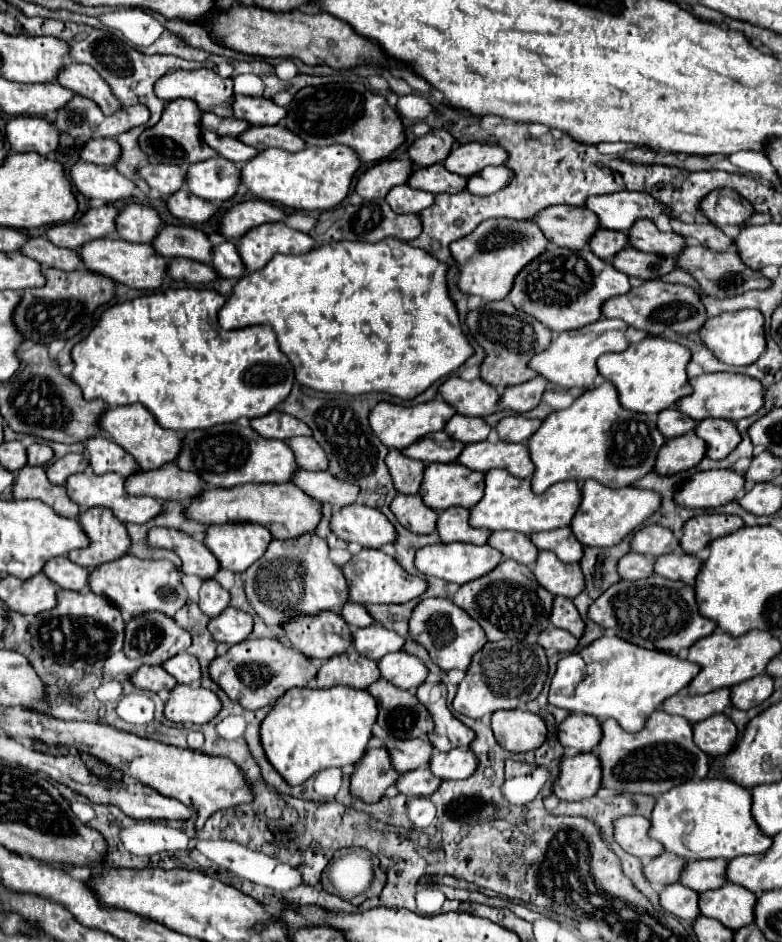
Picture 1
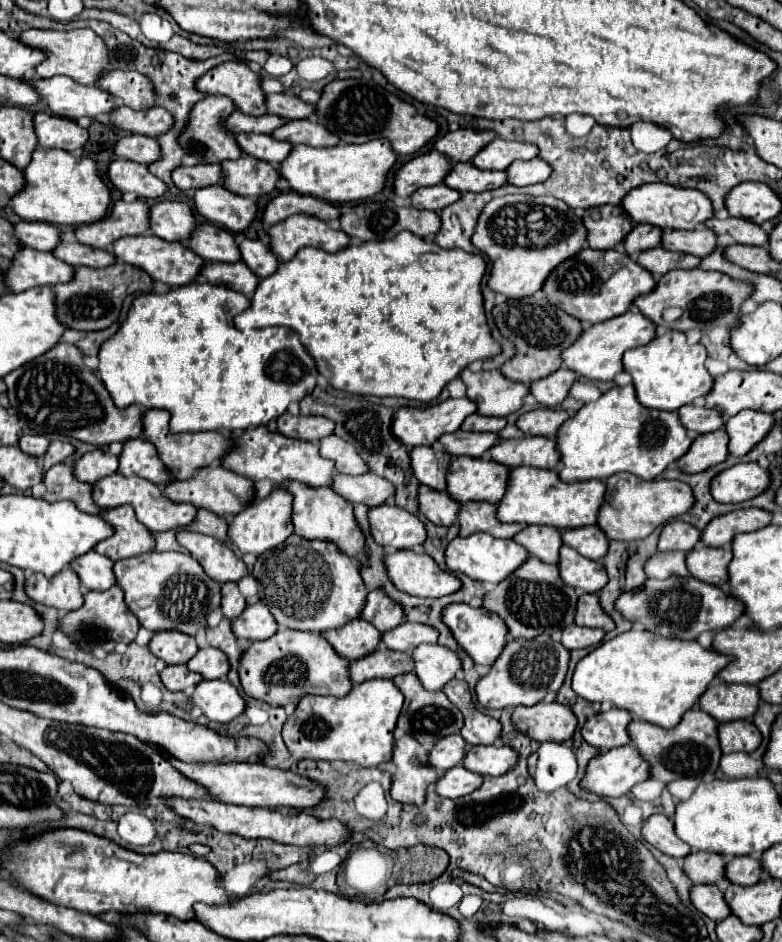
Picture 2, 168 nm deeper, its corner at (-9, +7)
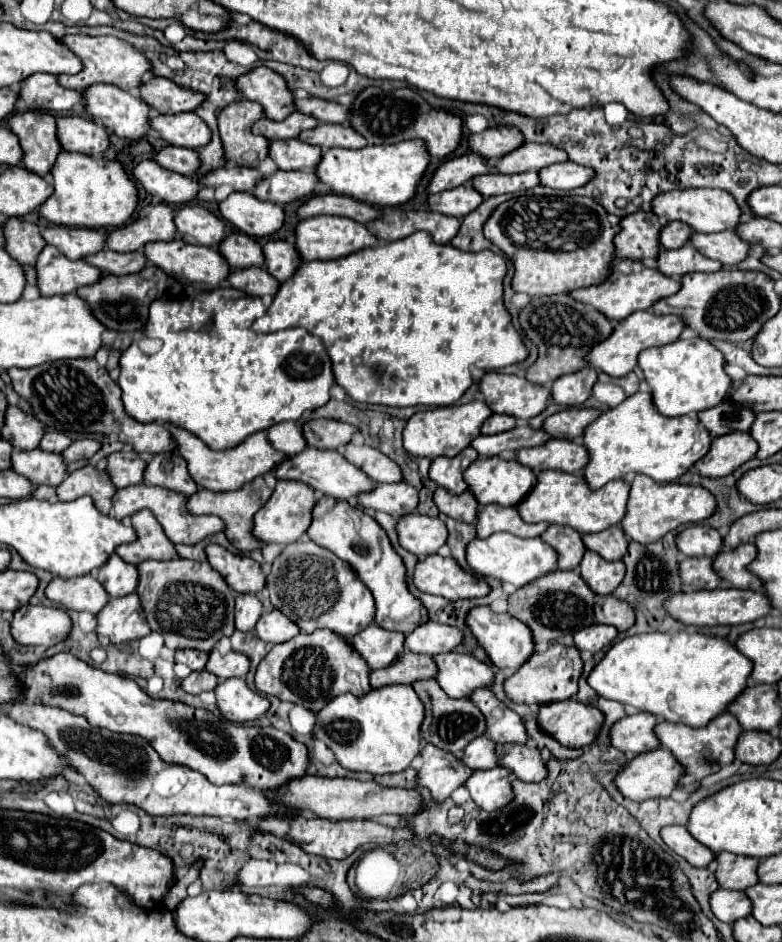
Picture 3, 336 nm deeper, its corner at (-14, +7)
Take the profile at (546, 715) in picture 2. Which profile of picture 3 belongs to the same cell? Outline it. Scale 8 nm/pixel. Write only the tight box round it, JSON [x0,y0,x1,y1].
[538,698,602,748]

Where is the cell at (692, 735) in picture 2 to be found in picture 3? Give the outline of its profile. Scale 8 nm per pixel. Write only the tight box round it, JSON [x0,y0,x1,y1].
[654,712,742,780]

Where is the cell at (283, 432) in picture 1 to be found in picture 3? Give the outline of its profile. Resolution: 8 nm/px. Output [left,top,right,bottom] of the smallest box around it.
[302,418,356,450]

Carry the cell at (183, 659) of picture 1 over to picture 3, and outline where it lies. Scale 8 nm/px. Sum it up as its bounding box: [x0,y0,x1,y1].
[206,650,250,680]

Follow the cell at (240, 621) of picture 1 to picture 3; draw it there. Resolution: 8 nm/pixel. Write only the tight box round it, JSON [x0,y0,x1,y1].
[254,610,298,644]

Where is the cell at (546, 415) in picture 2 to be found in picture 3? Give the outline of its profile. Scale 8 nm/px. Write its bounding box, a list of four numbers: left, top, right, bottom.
[542,408,598,440]

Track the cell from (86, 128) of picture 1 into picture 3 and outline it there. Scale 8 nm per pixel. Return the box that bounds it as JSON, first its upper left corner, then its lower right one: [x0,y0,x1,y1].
[150,112,210,148]

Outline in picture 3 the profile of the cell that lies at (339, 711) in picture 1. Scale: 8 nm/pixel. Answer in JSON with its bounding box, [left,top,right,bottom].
[312,684,424,774]

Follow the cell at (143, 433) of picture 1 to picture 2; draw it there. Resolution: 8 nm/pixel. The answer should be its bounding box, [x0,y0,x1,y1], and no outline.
[143,410,233,480]

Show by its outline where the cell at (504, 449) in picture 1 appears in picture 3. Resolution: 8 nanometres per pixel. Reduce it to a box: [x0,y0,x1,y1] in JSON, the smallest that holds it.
[516,438,586,474]

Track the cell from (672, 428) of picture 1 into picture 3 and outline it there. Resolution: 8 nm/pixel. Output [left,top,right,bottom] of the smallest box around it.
[698,400,754,438]

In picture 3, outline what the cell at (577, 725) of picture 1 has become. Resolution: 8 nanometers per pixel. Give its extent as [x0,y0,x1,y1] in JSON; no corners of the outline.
[610,712,658,756]

